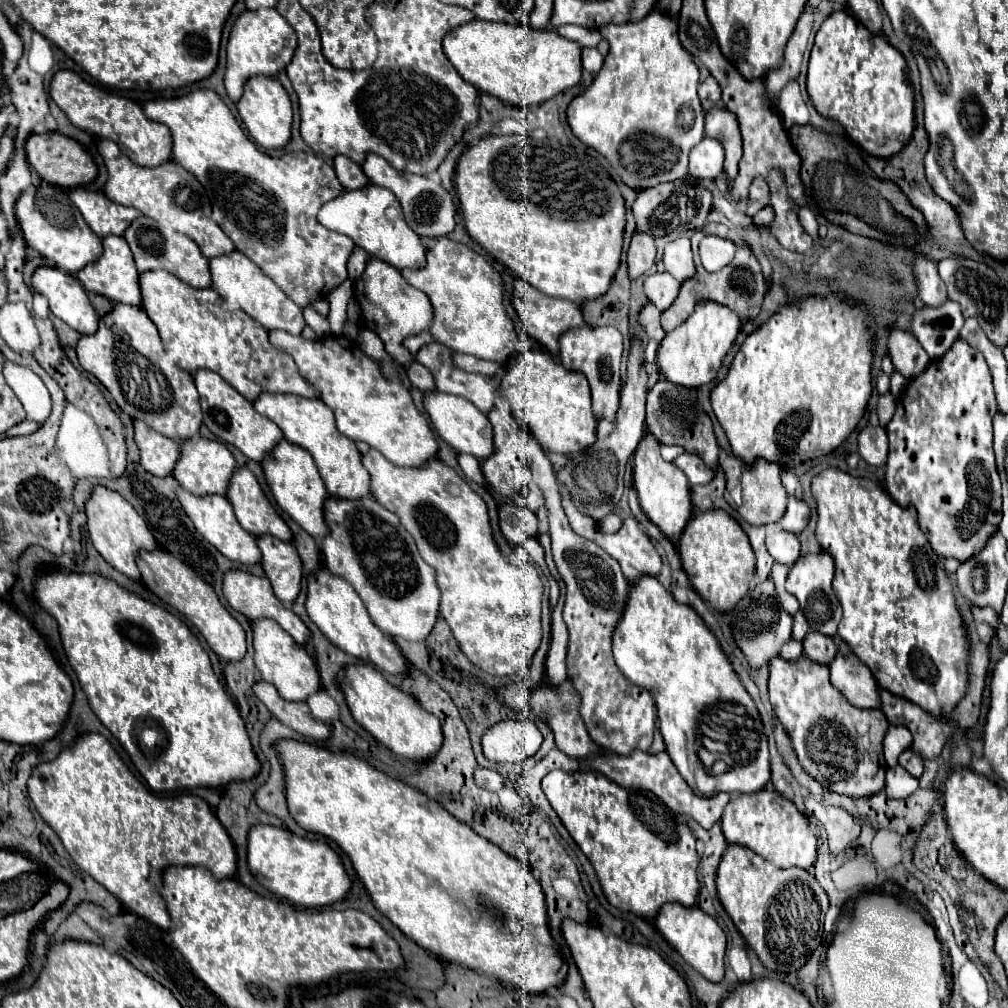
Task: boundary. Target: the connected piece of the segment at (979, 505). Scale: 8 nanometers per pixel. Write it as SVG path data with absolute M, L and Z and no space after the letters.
M958 339L946 355L940 357L940 369L930 365L922 375L910 381L904 397L896 405L892 421L886 427L890 441L886 465L888 493L900 507L912 505L916 509L916 519L922 531L928 531L932 549L944 559L956 557L958 561L966 561L984 547L986 539L1000 525L1002 495L992 453L992 419L996 413L998 407L992 373L984 355Z

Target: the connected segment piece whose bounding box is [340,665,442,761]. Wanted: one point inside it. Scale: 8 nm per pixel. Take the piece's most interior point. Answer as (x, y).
(393, 717)

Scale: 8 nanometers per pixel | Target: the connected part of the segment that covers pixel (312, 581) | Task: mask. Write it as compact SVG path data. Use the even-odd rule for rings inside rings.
M318 569L316 577L308 577L308 599L306 599L306 611L310 615L310 619L318 625L318 629L324 633L324 637L334 643L336 647L340 647L342 651L360 657L360 659L368 659L372 661L378 669L390 673L390 675L404 675L408 671L408 663L402 655L402 651L398 649L398 645L392 641L392 637L384 635L370 619L362 599L356 595L356 591L352 591L352 587L332 575L326 569Z

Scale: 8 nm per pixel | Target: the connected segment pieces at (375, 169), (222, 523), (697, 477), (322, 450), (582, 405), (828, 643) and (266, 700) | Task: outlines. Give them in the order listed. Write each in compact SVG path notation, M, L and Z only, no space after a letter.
M368 155L368 159L364 161L362 169L364 169L366 177L370 179L370 183L380 185L380 187L386 187L386 189L390 189L398 197L398 201L402 203L404 221L420 237L440 237L440 235L448 235L456 227L456 205L454 205L452 195L442 185L438 185L438 183L434 183L428 177L422 177L422 175L398 173L396 169L392 169L390 163L386 163L378 155Z
M178 489L176 491L178 495L178 501L182 503L186 515L192 519L194 527L202 533L202 537L206 541L210 541L224 557L228 557L230 561L238 561L238 563L244 563L244 565L254 565L254 563L260 563L262 559L262 553L258 549L258 543L256 543L256 537L250 535L248 531L244 531L234 515L234 509L230 505L230 501L224 497L224 495L206 495L206 497L196 497L192 493L188 493L186 489Z
M682 453L676 457L676 467L684 471L684 475L688 477L690 485L706 485L714 479L716 469L714 467L706 467L706 463L692 453Z
M262 393L254 401L254 409L260 415L274 421L282 429L286 441L304 447L312 455L330 495L344 497L344 499L372 497L370 475L362 465L362 455L356 449L356 443L350 441L348 437L344 437L336 429L334 413L324 401L306 399L306 397L298 397L292 393Z
M530 349L519 353L505 366L502 387L516 421L524 423L546 451L572 455L596 441L598 421L592 413L588 381L578 371L564 369L548 351Z
M810 631L804 637L802 645L804 645L804 653L816 663L830 663L836 655L836 645L832 637L824 637L818 631Z
M258 681L254 685L254 693L272 711L272 715L278 721L282 721L290 729L298 731L300 735L312 737L312 739L318 739L318 741L324 741L324 739L330 737L330 727L324 721L316 719L310 713L310 707L306 703L282 699L280 693L276 691L276 687L266 683L266 681Z

